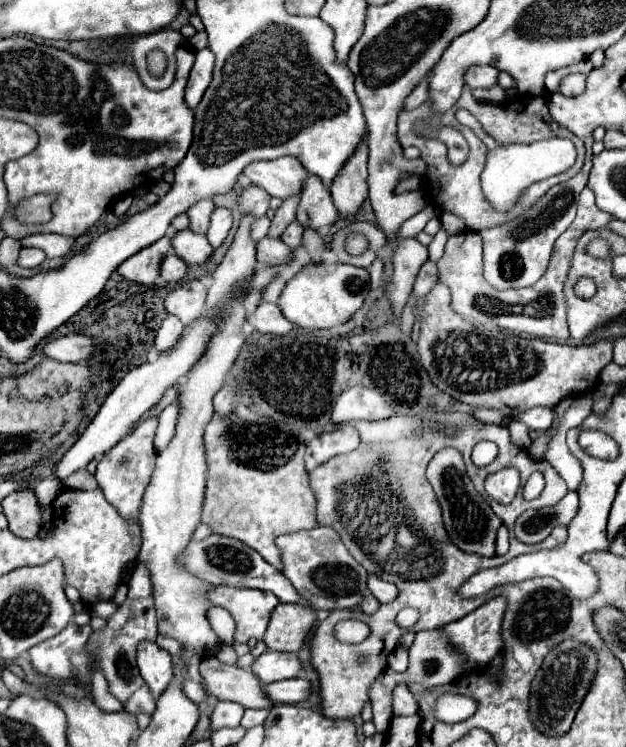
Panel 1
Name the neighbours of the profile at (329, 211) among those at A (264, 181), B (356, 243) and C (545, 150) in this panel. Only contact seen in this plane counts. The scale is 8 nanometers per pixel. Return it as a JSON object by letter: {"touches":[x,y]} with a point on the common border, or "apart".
{"A":{"touches":[303,184]},"B":"apart","C":"apart"}

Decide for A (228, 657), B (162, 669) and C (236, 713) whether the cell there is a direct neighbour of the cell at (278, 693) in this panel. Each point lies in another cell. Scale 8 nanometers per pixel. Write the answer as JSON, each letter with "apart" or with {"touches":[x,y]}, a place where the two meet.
{"A":"apart","B":"apart","C":"apart"}

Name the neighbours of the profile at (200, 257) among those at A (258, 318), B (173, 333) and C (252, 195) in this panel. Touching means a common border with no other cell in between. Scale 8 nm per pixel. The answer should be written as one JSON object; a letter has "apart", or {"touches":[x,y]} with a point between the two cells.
{"A":"apart","B":"apart","C":"apart"}

